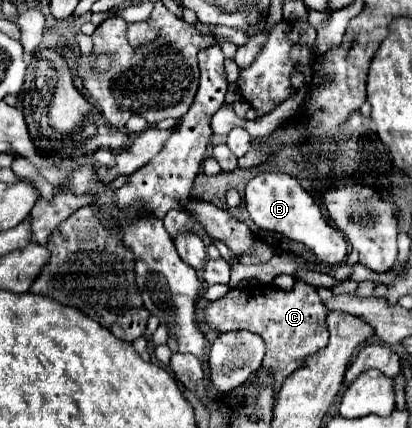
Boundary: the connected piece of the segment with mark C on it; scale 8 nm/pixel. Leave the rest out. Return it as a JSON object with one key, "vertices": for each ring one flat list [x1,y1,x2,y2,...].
{"vertices":[[295,281,291,291,283,291,275,285,249,285,249,289,229,289,223,299,213,301,205,307,205,323,211,331,227,333,247,329,263,337,267,351,261,369,267,369,267,373,275,377,275,393,279,391,281,383,303,365,303,359,307,355,313,355,327,345,327,315,329,309,319,299,317,289,303,281]]}

